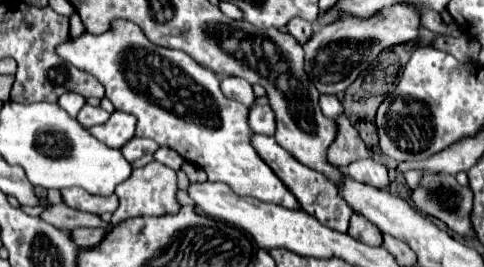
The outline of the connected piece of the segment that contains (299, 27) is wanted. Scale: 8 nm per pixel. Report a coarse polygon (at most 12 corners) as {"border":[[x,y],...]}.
{"border":[[291,20],[287,30],[299,44],[311,38],[313,24]]}

